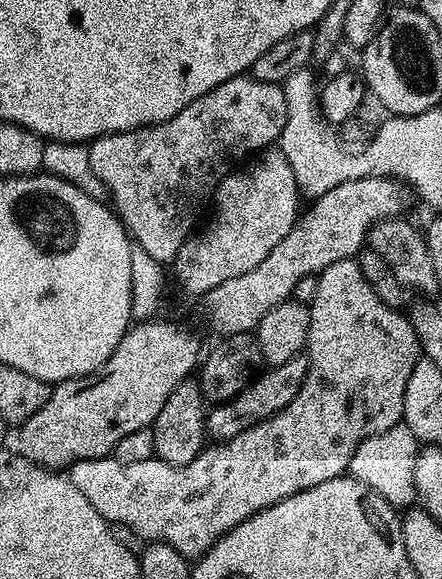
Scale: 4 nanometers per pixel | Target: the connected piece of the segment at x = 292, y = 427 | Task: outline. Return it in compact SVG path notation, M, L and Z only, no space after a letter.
M343 259L319 272L317 293L309 305L308 344L315 343L315 360L307 365L307 375L297 397L275 415L254 423L232 439L204 446L189 465L178 467L153 458L122 463L113 457L82 459L71 464L71 483L108 523L125 525L147 543L168 543L189 561L198 560L221 536L241 521L269 509L282 499L293 497L321 481L348 474L353 453L369 437L393 429L403 417L405 385L409 373L421 358L419 342L410 318L402 310L385 305L365 281L355 259Z

